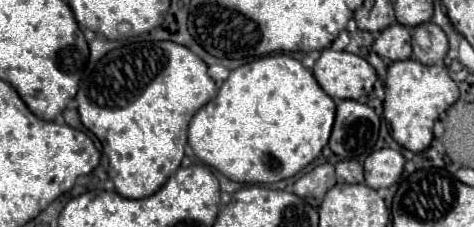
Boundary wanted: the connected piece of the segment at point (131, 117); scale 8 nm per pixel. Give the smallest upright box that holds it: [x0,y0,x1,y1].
[76,41,216,199]

